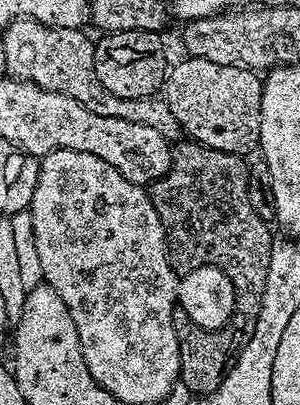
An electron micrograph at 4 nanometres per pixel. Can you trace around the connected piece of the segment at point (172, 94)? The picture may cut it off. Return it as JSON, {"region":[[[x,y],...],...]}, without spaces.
{"region":[[[197,57],[183,60],[171,66],[164,84],[164,98],[181,130],[191,140],[214,150],[243,157],[254,153],[260,144],[261,76],[247,66],[218,64]]]}

